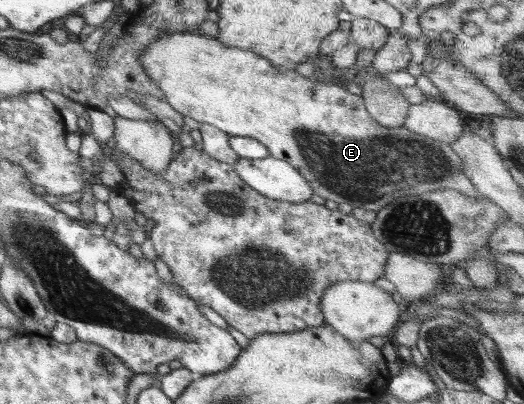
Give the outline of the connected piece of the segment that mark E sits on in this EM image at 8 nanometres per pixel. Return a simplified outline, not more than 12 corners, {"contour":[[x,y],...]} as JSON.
{"contour":[[199,33],[140,54],[165,101],[377,212],[482,194],[445,142]]}

